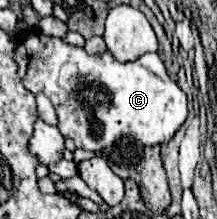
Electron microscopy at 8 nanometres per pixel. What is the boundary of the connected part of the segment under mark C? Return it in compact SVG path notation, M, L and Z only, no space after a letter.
M32 33L18 43L16 61L24 87L34 95L44 93L50 97L60 121L60 133L70 137L76 147L84 151L102 151L120 137L134 137L142 141L142 145L166 145L188 117L186 93L168 77L158 53L146 53L132 63L118 63L108 51L102 55L86 55L84 49L66 45L58 37Z

